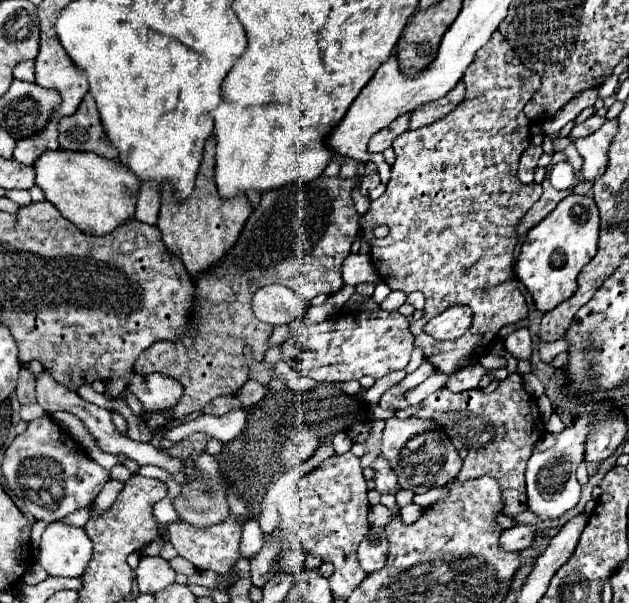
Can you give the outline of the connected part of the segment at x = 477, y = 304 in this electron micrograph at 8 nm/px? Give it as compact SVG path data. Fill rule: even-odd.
M496 31L496 33L492 33L490 41L476 53L474 63L472 63L472 65L468 67L468 71L464 73L464 85L466 85L466 97L464 97L464 101L462 101L450 115L446 115L446 117L440 119L438 123L432 123L430 127L422 127L422 129L418 129L418 131L406 131L406 133L402 133L402 135L392 143L392 149L394 149L394 153L396 153L396 161L394 161L394 165L392 165L392 179L390 179L388 185L386 185L386 193L384 193L380 199L372 201L370 211L360 219L360 223L362 223L362 235L364 235L364 237L370 237L370 259L372 259L372 265L376 267L378 275L382 277L382 281L384 281L390 289L394 289L394 291L404 291L404 293L422 291L422 293L424 293L424 297L426 297L424 315L422 315L420 321L414 321L414 323L410 325L410 331L416 335L414 347L422 349L424 357L434 365L434 369L436 369L436 371L442 371L442 373L456 373L456 371L460 369L462 359L468 359L468 357L478 359L478 357L486 355L486 353L492 349L492 345L494 345L494 341L496 341L496 337L498 337L498 331L500 331L504 325L512 325L512 323L518 323L518 321L522 321L522 319L528 317L528 305L526 305L526 299L524 299L524 295L522 295L520 289L496 289L496 287L502 285L502 283L506 283L506 281L510 283L510 281L516 279L514 269L512 269L512 267L514 267L514 247L518 245L516 225L522 221L522 217L526 215L526 211L528 211L528 209L540 199L540 195L542 195L542 185L538 185L538 183L526 185L526 183L520 183L518 177L516 177L520 155L522 155L522 151L530 145L530 131L528 131L530 119L524 115L522 109L524 109L524 103L530 101L530 97L538 91L538 87L540 87L540 77L538 77L534 71L530 71L530 69L526 69L526 67L522 65L520 57L514 53L514 49L512 49L512 47L506 43L506 39ZM374 225L388 225L390 233L388 233L384 239L376 239L376 237L372 235L372 227L374 227ZM454 305L468 305L468 307L472 309L472 327L470 327L463 336L458 337L458 339L450 339L450 341L436 341L434 337L426 335L422 327L424 327L432 317L440 315L442 311L446 311L448 307L454 307Z

